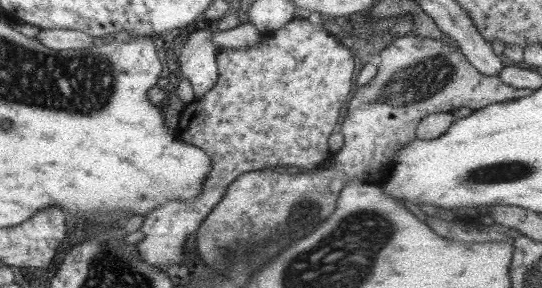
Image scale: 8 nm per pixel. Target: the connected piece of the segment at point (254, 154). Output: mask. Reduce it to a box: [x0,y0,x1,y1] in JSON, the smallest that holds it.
[136,18,354,271]

